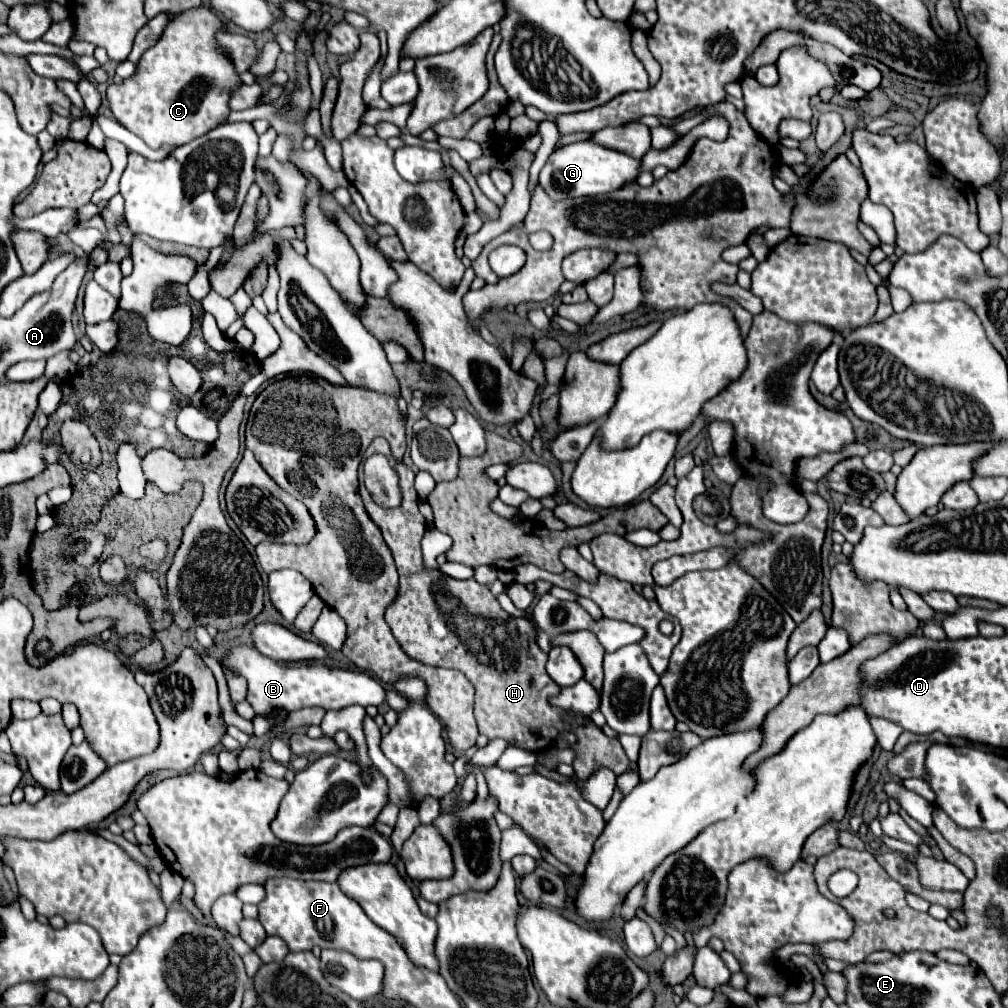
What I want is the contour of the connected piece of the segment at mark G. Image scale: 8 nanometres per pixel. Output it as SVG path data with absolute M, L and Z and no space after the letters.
M594 140L568 144L560 150L554 150L550 160L540 172L540 184L554 200L564 196L592 196L592 194L606 194L612 190L620 190L624 184L632 182L640 174L642 160L636 160L624 152L606 148Z

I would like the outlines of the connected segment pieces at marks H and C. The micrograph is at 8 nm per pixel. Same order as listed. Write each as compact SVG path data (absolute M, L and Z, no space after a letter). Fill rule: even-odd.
M396 460L394 464L396 464L396 470L400 474L400 486L404 488L404 502L400 504L400 508L388 510L388 508L376 506L368 490L364 488L363 465L359 466L362 469L359 470L359 478L360 496L362 496L364 506L368 510L368 514L370 514L370 518L382 530L382 536L384 536L386 544L392 550L392 556L396 560L396 568L398 568L398 574L400 574L398 598L386 610L386 622L388 622L396 642L400 644L400 648L412 660L418 660L418 662L428 664L428 666L460 670L470 680L470 684L476 690L474 716L476 716L476 722L478 722L478 730L482 734L486 734L490 740L506 738L512 746L518 746L518 748L524 748L524 750L532 750L532 752L542 752L542 750L548 750L554 744L554 738L558 734L562 734L564 730L570 730L570 732L578 734L578 744L572 746L578 752L578 756L574 760L574 770L576 770L578 780L588 780L600 768L610 768L616 776L620 776L624 772L638 772L638 766L628 760L628 756L624 754L624 748L620 746L620 742L616 738L608 738L592 722L588 726L584 726L584 728L572 728L572 726L562 722L562 716L564 714L576 716L576 714L574 712L564 712L560 708L552 708L548 704L548 696L554 696L556 692L560 692L560 688L546 672L545 666L548 655L544 654L538 648L538 644L534 642L534 630L532 630L532 624L528 620L512 618L508 612L504 612L500 608L500 604L496 602L496 598L492 596L488 586L478 584L476 580L454 580L454 578L448 578L448 576L444 576L444 574L440 574L436 570L424 568L420 540L422 540L422 536L426 532L426 520L418 512L418 494L414 490L414 472L404 462ZM462 606L464 606L466 614L474 622L464 622Z
M196 8L194 12L184 12L174 16L174 20L166 26L164 36L158 40L156 46L144 52L142 60L138 62L138 72L124 80L122 84L110 84L108 88L108 102L110 110L118 124L126 130L142 138L152 150L160 148L162 144L182 146L204 132L210 132L228 116L228 92L240 86L240 78L228 60L228 56L218 48L214 34L224 24L210 8Z

